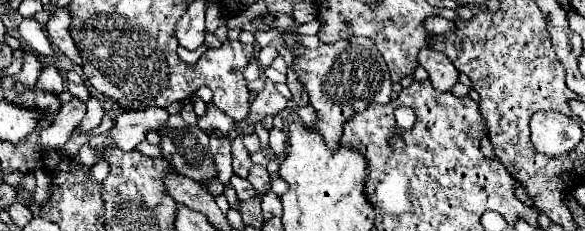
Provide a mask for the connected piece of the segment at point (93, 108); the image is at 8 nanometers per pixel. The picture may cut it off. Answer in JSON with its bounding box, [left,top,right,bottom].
[80,96,104,130]

